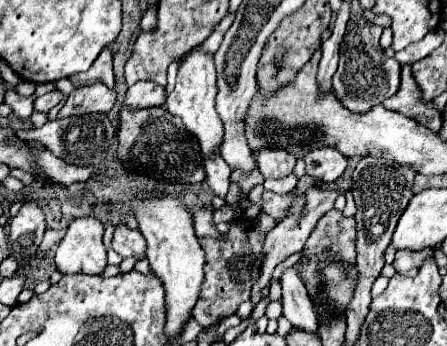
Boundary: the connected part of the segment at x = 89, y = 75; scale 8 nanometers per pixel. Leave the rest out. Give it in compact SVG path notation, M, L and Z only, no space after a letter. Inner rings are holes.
M105 48L97 60L93 62L93 66L87 70L87 72L81 72L81 74L73 74L69 76L69 80L73 82L75 88L79 86L85 86L85 84L93 84L93 82L103 82L105 86L113 86L113 58L111 58L111 52Z

